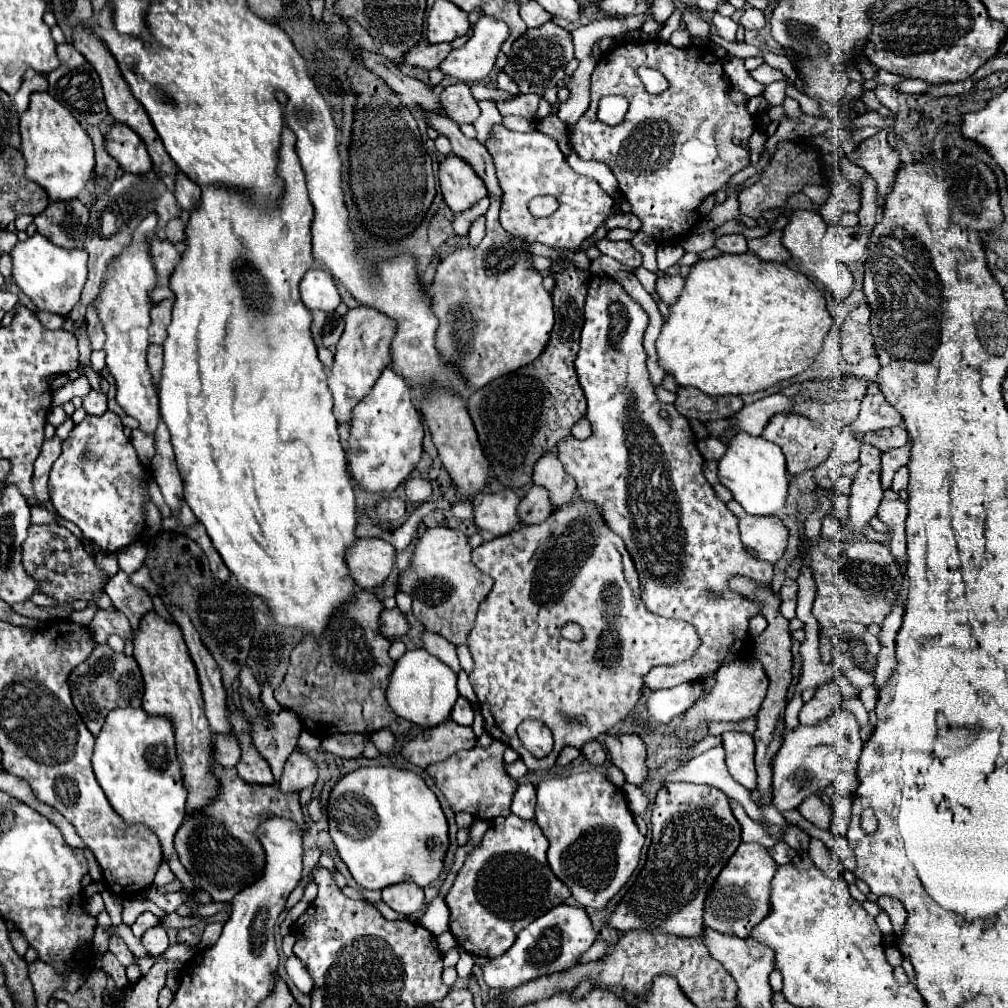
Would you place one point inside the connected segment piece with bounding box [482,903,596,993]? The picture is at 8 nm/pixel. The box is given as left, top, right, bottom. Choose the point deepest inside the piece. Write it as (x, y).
(553, 942)

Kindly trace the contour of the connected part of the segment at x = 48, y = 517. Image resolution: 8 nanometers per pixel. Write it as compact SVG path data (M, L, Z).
M32 505L32 523L46 523L46 525L50 525L50 523L56 523L56 513L52 513L50 509L46 509L46 507L36 507L36 505Z

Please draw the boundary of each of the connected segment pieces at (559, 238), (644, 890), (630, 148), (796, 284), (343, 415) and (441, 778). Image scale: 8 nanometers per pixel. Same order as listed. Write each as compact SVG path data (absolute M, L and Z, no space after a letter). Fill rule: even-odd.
M496 125L492 133L496 141L486 143L486 147L494 157L496 175L504 193L500 207L500 223L514 237L520 237L530 243L538 241L560 249L578 249L584 239L588 239L600 227L604 227L608 217L616 213L614 199L594 179L578 175L568 165L566 157L562 155L552 137L540 131L530 131L530 133L508 131L502 125ZM536 195L556 197L560 203L556 213L544 219L534 217L528 211L528 203Z
M668 783L654 799L652 809L652 843L648 849L648 859L632 889L620 899L612 911L608 925L618 931L648 929L656 933L668 933L674 937L702 937L704 933L704 901L714 885L716 877L734 855L740 845L740 825L732 815L728 797L710 785L696 783Z
M624 41L616 45L612 51L604 53L598 61L590 77L590 107L580 117L580 121L568 129L570 143L582 159L596 159L612 169L614 177L618 179L620 191L628 197L632 211L644 223L642 231L652 235L656 241L678 241L674 237L688 233L692 229L690 213L696 213L696 209L708 195L724 189L728 179L750 163L748 149L744 145L734 145L732 139L740 137L742 143L748 143L750 135L758 129L758 123L756 117L748 113L746 103L732 101L732 85L722 65L724 61L708 47L692 45L686 49L674 49L672 45L660 41ZM640 65L664 73L664 77L668 79L668 89L660 95L650 95L636 77L636 67ZM604 95L622 95L628 99L630 107L622 125L608 127L598 121L596 109L598 101Z
M742 253L742 255L720 255L716 259L700 259L696 265L692 265L688 277L686 277L686 287L682 291L682 295L678 297L678 301L670 307L670 315L662 327L662 333L656 341L656 349L658 349L658 365L670 373L676 381L676 385L680 387L696 387L702 393L710 395L710 397L720 397L720 395L748 395L748 393L756 393L756 391L764 391L780 381L786 381L790 377L800 375L802 371L806 371L814 357L820 353L824 337L828 335L832 327L832 317L830 311L826 307L824 301L824 293L820 287L816 287L806 275L790 269L784 263L772 263L772 261L762 261L758 259L754 253Z
M356 307L348 309L344 315L346 329L336 345L334 365L328 377L328 387L334 395L334 415L340 425L348 425L352 421L352 409L362 401L370 387L378 381L380 373L390 363L390 343L396 333L396 321L386 317L384 313L372 309L372 307Z
M494 741L490 747L470 749L448 757L440 765L430 765L428 773L434 777L436 787L448 799L452 811L468 811L478 819L492 821L496 817L510 815L512 795L516 791L516 781L508 777L504 769L504 751L506 745L502 741Z

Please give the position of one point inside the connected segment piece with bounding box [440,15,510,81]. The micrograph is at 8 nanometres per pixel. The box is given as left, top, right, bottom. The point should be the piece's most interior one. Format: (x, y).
(473, 62)

